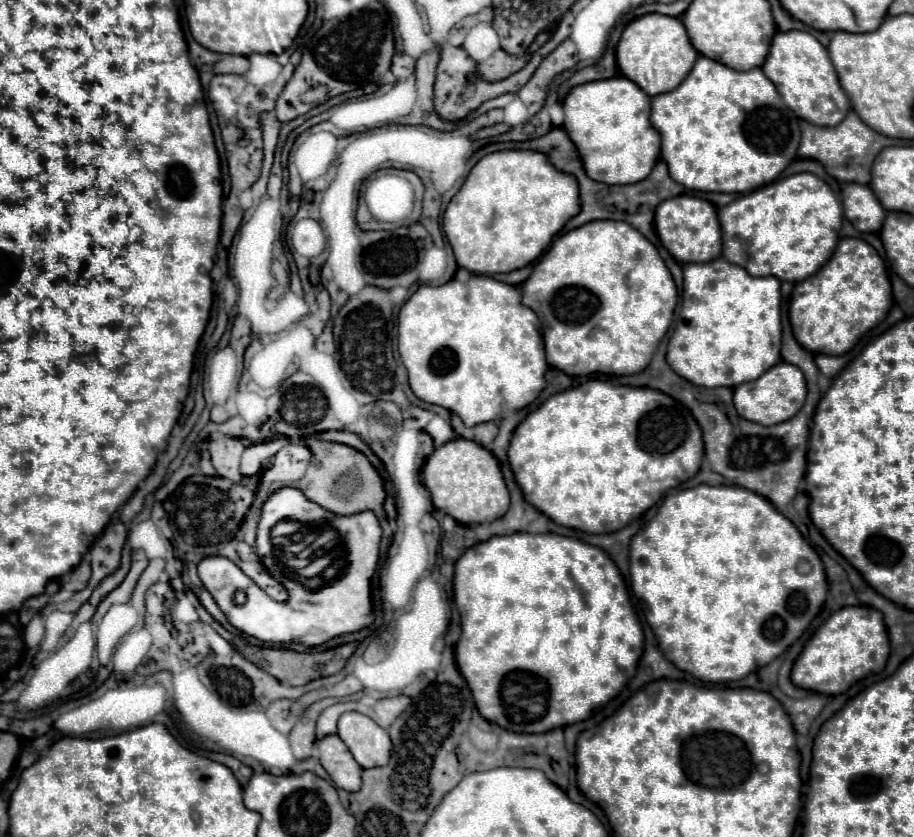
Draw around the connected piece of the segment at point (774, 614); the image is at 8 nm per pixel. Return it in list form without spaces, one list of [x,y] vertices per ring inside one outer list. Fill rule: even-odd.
[[[696,485],[690,489],[678,489],[672,491],[664,503],[658,509],[658,515],[632,539],[630,543],[630,581],[632,581],[632,591],[638,599],[642,599],[648,605],[648,625],[652,627],[658,645],[662,649],[662,653],[682,671],[694,675],[700,681],[706,683],[724,683],[724,681],[738,681],[744,679],[748,673],[752,673],[758,667],[768,665],[770,661],[774,661],[778,655],[782,655],[790,643],[794,643],[810,625],[810,621],[818,615],[822,603],[826,601],[826,593],[828,593],[828,581],[826,581],[826,573],[824,573],[824,565],[818,557],[818,553],[812,549],[812,545],[802,537],[802,533],[796,529],[796,525],[784,517],[774,505],[772,501],[768,501],[766,497],[738,487],[738,485]]]

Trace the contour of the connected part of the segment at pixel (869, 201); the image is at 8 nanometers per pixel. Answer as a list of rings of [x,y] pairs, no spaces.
[[[848,183],[842,189],[842,205],[846,219],[862,233],[876,233],[880,231],[886,211],[876,201],[876,195],[868,185]]]

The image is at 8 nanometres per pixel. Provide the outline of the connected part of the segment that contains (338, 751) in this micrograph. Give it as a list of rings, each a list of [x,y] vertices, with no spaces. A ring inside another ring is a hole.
[[[328,735],[318,741],[320,763],[336,783],[336,787],[344,791],[358,791],[362,785],[362,767],[356,763],[344,741],[338,735]]]

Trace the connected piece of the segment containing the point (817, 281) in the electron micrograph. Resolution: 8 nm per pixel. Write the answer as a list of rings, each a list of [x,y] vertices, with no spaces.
[[[846,237],[832,259],[812,277],[796,283],[790,301],[790,323],[796,341],[812,351],[844,355],[856,341],[878,325],[892,307],[892,285],[878,251],[864,239]]]

